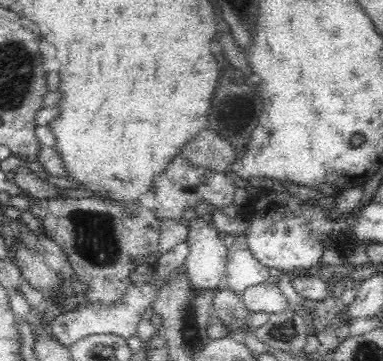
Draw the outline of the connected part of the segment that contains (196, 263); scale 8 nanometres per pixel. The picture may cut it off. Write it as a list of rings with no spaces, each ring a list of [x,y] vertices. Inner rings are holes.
[[[200,217],[190,221],[188,245],[190,253],[185,266],[188,268],[188,282],[192,284],[193,293],[206,293],[206,291],[222,291],[226,287],[227,248],[228,242],[218,239],[218,230],[206,225]]]

